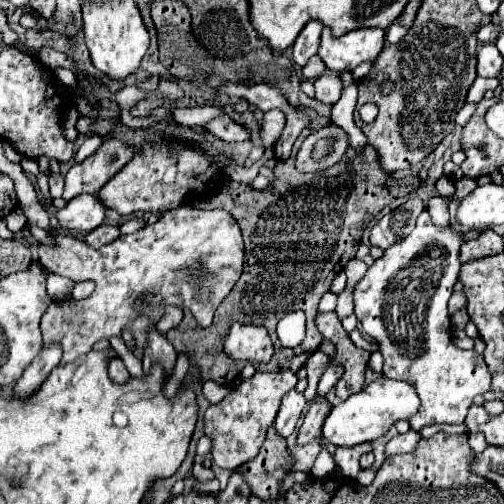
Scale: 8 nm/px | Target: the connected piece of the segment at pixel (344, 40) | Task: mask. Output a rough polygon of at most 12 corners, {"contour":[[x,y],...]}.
{"contour":[[324,28],[318,56],[330,72],[352,72],[378,58],[380,28],[334,38]]}

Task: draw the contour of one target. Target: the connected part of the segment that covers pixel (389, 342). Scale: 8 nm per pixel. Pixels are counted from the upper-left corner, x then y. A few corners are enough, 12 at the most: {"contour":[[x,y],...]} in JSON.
{"contour":[[424,210],[354,286],[412,430],[464,422],[492,376],[452,346],[460,232]]}

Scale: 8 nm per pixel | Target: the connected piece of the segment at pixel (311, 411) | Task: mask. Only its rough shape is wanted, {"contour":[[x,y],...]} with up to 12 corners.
{"contour":[[312,404],[298,430],[298,442],[320,438],[330,404]]}

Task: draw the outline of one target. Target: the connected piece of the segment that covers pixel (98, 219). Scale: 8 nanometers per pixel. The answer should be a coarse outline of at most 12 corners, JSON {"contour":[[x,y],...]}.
{"contour":[[80,194],[58,210],[58,224],[90,232],[104,222],[106,206]]}

